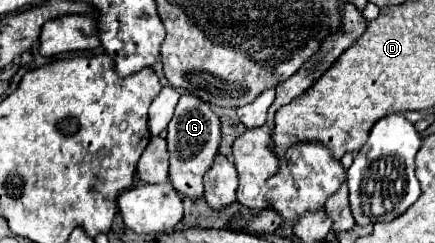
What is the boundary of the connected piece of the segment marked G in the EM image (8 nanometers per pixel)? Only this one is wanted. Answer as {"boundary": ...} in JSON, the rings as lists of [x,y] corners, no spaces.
{"boundary":[[[186,93],[180,97],[174,117],[168,123],[168,153],[170,153],[170,169],[168,177],[174,189],[182,195],[188,195],[192,199],[204,195],[204,173],[210,169],[214,163],[214,157],[218,155],[218,145],[220,145],[220,121],[212,113],[210,105],[204,103],[202,99]]]}

